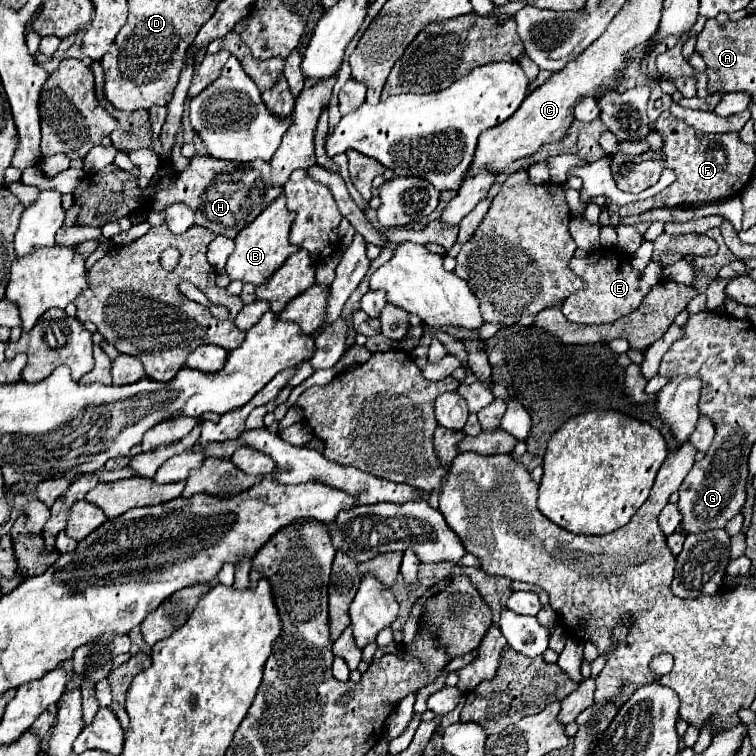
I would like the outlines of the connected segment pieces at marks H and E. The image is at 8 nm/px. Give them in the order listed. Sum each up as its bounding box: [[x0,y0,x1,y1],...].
[[153,155,281,237],[561,251,661,323]]

